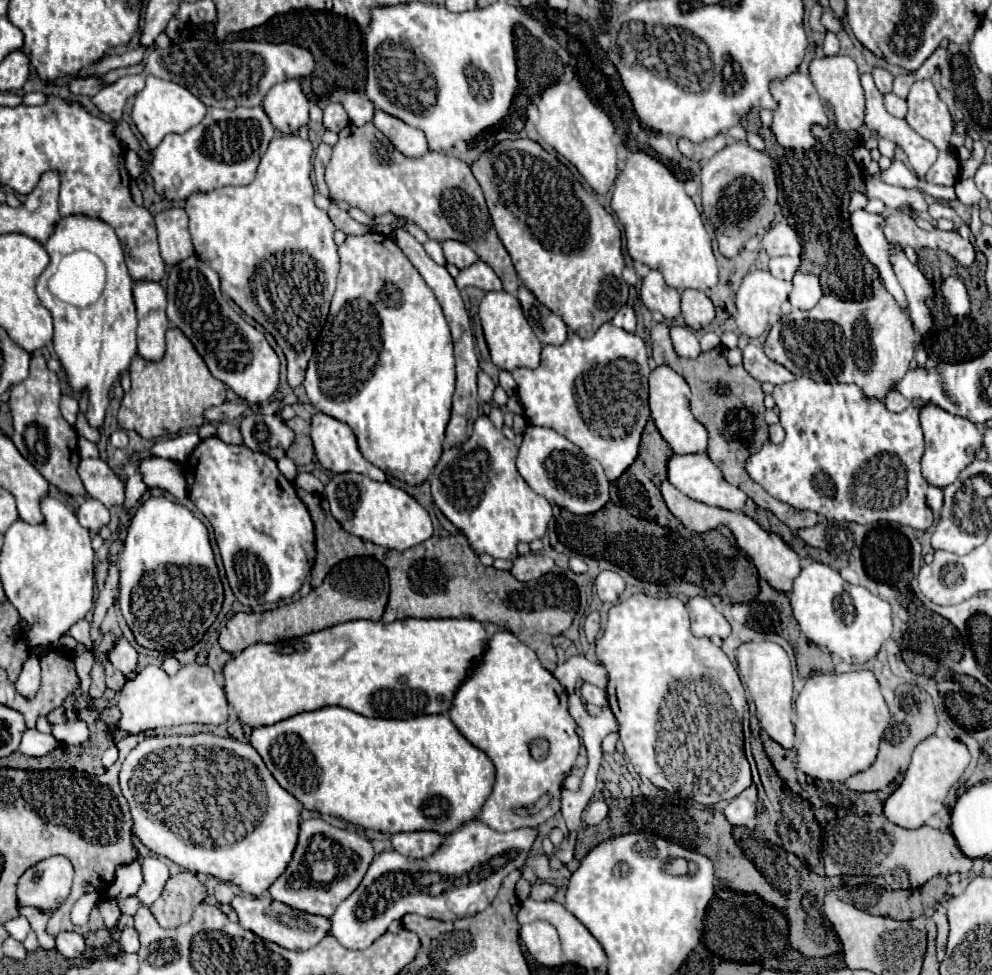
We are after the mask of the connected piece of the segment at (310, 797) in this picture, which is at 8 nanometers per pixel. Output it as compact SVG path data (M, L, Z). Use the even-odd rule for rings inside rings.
M326 706L322 710L314 710L314 712L304 712L304 714L296 714L288 720L282 720L278 724L272 726L264 726L264 728L256 728L252 730L250 736L250 744L256 748L256 752L262 756L264 764L268 766L268 770L272 772L272 776L278 780L278 784L288 790L296 800L300 800L304 804L304 808L308 810L316 810L320 814L330 814L336 818L342 818L346 822L358 824L362 828L368 830L376 830L376 832L386 832L386 834L398 834L398 832L418 832L418 830L434 830L440 836L448 836L454 830L458 830L460 826L464 826L466 822L474 820L482 808L482 804L486 802L486 798L492 792L494 786L494 764L490 762L490 758L478 750L476 746L472 746L452 724L452 720L444 714L436 714L436 716L418 716L418 718L410 718L410 720L386 720L386 718L366 718L362 714L356 714L352 710L340 708L340 706Z

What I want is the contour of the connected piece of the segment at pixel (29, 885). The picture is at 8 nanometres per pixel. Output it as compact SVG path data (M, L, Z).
M46 858L22 874L18 882L18 904L52 914L70 896L72 880L74 868L66 858Z

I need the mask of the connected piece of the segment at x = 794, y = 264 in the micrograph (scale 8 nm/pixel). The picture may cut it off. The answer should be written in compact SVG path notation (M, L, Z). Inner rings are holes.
M769 256L769 260L772 258L772 260L770 260L770 272L772 272L772 276L782 278L782 280L792 280L792 276L798 272L801 256L782 256L782 258L776 257L781 256Z

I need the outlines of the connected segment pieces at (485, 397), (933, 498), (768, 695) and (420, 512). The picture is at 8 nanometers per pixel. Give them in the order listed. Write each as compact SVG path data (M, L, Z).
M480 370L480 372L478 372L478 398L480 398L482 402L492 402L494 386L496 386L496 384L490 380L490 376Z
M930 486L930 488L928 488L928 494L926 494L926 504L932 508L934 514L938 514L938 512L942 510L942 500L944 500L942 490Z
M748 642L738 648L738 674L748 686L750 696L756 704L756 716L760 728L782 748L794 746L794 724L792 724L792 666L782 646L774 642Z
M336 474L324 488L324 498L330 504L330 514L340 526L360 536L362 540L404 552L432 536L432 520L428 512L404 490L390 486L388 482L372 482L362 474Z

